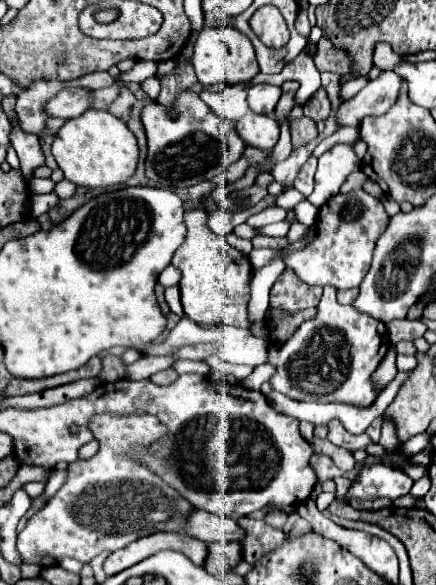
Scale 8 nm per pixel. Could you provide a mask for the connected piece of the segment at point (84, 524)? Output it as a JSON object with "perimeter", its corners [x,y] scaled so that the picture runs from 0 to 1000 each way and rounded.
{"perimeter":[[[239,704],[239,708],[211,711],[202,732],[227,757],[227,769],[206,786],[174,786],[161,793],[156,817],[142,827],[142,834],[124,844],[124,851],[92,875],[83,875],[64,889],[60,903],[41,913],[37,940],[50,961],[92,964],[96,971],[124,968],[151,950],[174,954],[183,961],[206,961],[229,944],[239,940],[257,944],[257,940],[284,937],[326,916],[339,916],[353,909],[417,909],[422,906],[427,885],[440,875],[440,862],[431,862],[431,855],[404,844],[404,838],[385,834],[385,827],[376,827],[358,810],[339,807],[339,800],[280,779],[303,762],[349,759],[349,752],[362,752],[367,745],[376,745],[376,728],[362,721],[362,715],[349,708],[275,711],[275,708]]]}

